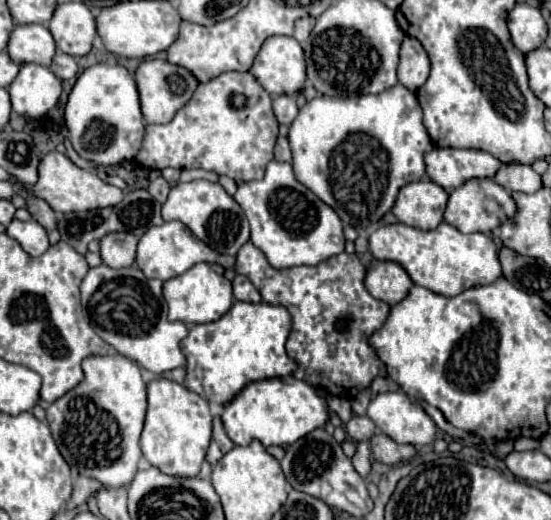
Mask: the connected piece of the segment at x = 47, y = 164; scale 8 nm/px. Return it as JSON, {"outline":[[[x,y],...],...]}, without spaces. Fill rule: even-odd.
{"outline":[[[48,152],[42,158],[42,166],[38,166],[38,186],[32,188],[34,196],[40,196],[50,204],[52,210],[58,212],[78,212],[78,210],[94,210],[94,208],[110,208],[122,202],[124,192],[118,186],[104,184],[96,174],[90,170],[82,170],[68,160],[68,156],[60,152]]]}

